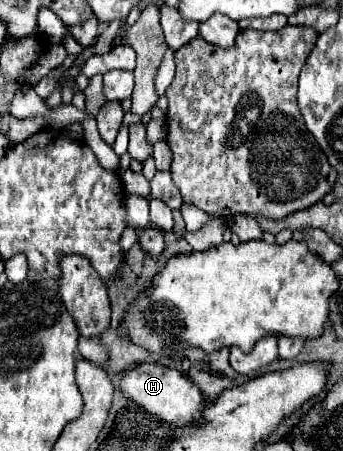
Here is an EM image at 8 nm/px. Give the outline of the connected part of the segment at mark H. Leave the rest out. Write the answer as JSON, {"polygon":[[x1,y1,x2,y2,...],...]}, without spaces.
{"polygon":[[143,363,127,371,121,381,121,391,125,393,125,397,141,405,145,411,177,427,183,427,201,419,201,413,205,409,205,395,201,393,201,389,193,381,189,381,181,371,159,363]]}

